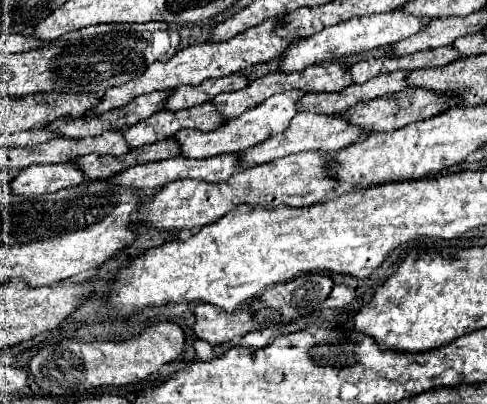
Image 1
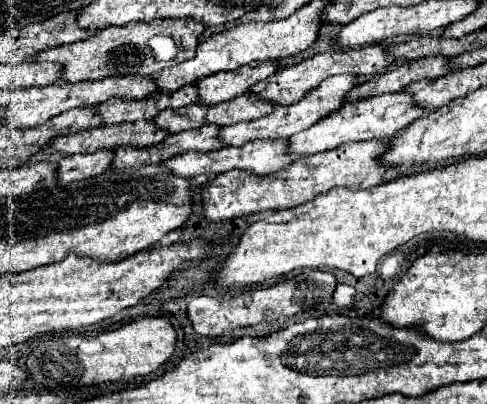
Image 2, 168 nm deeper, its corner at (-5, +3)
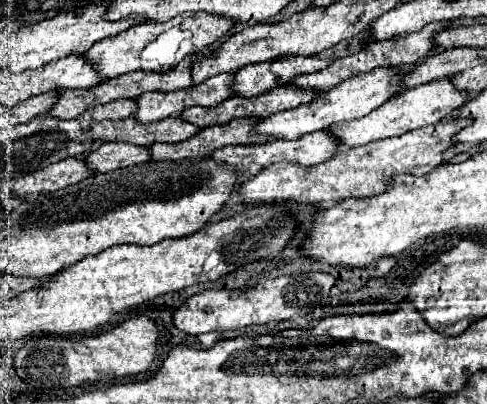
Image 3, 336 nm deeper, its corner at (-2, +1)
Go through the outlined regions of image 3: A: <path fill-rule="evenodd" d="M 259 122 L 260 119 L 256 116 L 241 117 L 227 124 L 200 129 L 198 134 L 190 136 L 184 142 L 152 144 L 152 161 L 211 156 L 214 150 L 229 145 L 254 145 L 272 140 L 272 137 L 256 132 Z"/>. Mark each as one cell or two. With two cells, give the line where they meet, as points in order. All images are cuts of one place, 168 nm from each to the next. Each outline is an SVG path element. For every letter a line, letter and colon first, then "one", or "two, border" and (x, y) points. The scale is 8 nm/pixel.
A: one

